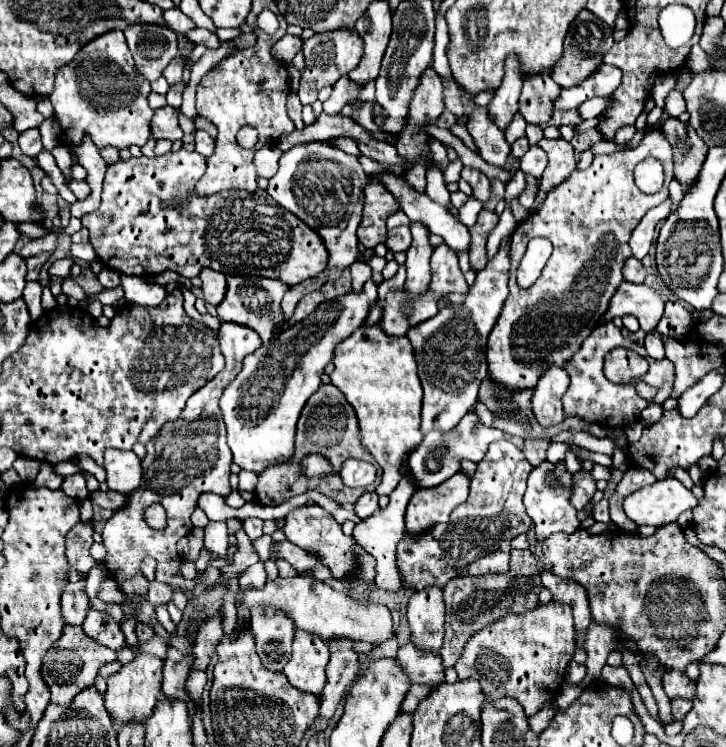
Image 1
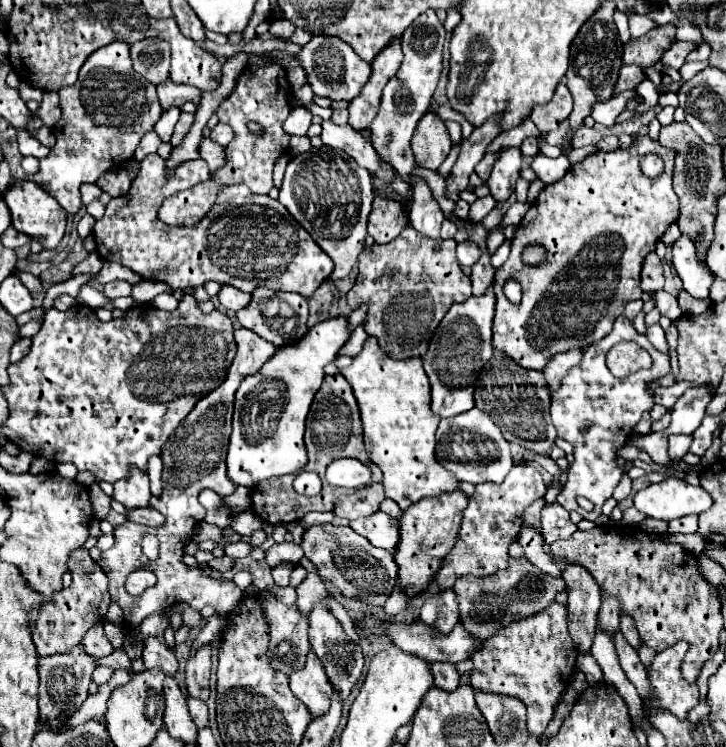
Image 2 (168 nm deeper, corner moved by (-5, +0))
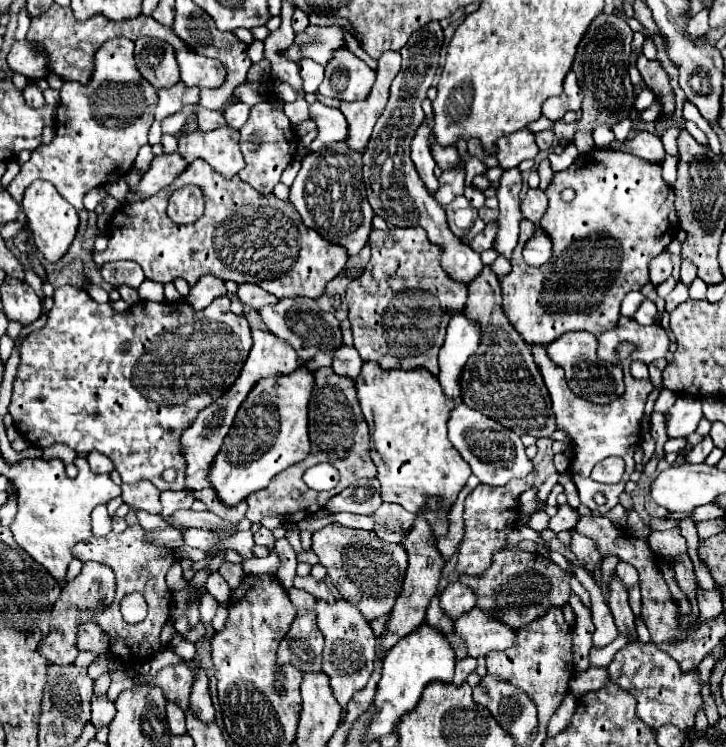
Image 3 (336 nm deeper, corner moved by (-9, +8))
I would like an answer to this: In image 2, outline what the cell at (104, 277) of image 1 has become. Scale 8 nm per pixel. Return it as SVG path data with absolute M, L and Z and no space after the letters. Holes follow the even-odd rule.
M110 281L104 285L104 295L106 297L124 297L130 295L130 283L128 281Z

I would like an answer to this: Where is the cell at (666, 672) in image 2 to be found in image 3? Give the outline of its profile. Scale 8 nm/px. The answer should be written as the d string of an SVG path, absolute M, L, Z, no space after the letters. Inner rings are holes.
M634 641L614 655L612 663L608 665L608 673L612 683L620 685L638 699L636 713L654 731L666 723L676 725L682 731L694 729L696 711L702 709L702 681L698 671L684 673L680 665L658 645Z

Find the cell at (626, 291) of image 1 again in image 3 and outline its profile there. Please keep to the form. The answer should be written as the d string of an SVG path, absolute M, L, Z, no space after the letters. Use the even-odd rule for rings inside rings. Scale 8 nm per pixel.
M678 283L674 287L674 291L666 297L666 311L674 311L680 303L684 303L688 299L688 287L684 283Z

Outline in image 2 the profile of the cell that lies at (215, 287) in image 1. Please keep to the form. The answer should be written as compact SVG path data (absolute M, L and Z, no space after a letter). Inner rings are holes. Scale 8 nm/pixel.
M222 285L218 291L218 301L224 309L238 311L238 309L246 307L246 303L250 303L250 293L244 293L244 291L230 287L230 285Z

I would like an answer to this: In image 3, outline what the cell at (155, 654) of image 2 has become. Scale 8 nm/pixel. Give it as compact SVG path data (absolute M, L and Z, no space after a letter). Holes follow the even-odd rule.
M186 663L164 667L152 679L152 685L162 689L166 701L176 703L184 713L188 711L188 697L190 697L192 683L194 683L194 677L192 677L192 671L188 669Z

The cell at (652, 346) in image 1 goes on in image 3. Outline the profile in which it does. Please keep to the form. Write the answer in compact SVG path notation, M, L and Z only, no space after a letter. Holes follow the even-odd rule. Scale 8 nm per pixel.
M644 297L642 303L640 303L640 307L636 309L636 313L632 315L632 319L638 321L640 325L654 325L654 317L656 317L656 313L658 313L656 305L654 305L648 297Z

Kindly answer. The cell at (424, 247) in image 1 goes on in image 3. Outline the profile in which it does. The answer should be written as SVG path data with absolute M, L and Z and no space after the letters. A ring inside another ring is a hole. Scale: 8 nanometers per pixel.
M428 119L422 121L422 125L416 129L416 135L412 139L412 161L414 161L414 167L420 175L420 179L426 183L428 191L434 193L434 189L438 189L438 179L434 175L434 167L436 167L436 161L432 157L432 151L430 151L430 133L432 133L432 125Z

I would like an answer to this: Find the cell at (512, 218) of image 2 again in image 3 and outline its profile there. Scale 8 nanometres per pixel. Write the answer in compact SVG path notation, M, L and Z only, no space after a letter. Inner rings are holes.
M490 221L490 223L486 223L486 227L484 227L484 231L480 231L474 239L470 239L470 247L476 251L476 253L482 253L482 251L486 251L486 249L490 249L492 247L492 241L494 241L494 233L498 231L498 223L496 221Z

